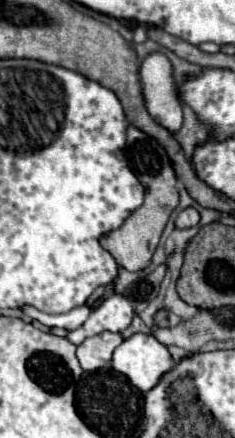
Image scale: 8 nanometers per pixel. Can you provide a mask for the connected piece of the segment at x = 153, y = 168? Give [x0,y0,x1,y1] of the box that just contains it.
[100,125,178,271]

